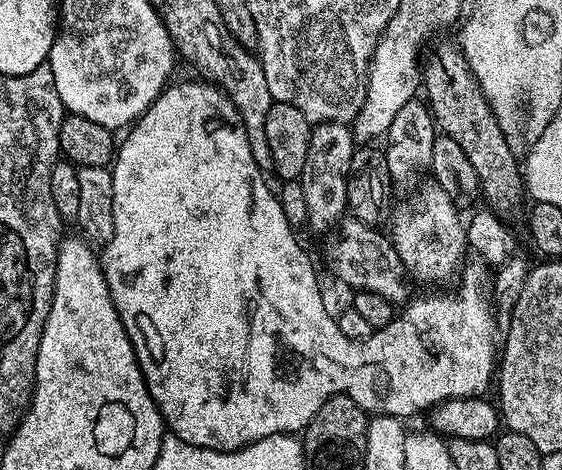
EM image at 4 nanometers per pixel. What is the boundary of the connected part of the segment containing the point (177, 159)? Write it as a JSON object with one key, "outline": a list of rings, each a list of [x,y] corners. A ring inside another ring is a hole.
{"outline":[[[201,79],[196,80],[181,81],[178,85],[173,83],[162,89],[161,94],[145,108],[144,113],[124,134],[125,142],[122,145],[120,142],[111,162],[113,231],[104,242],[105,250],[100,250],[99,253],[101,273],[105,276],[113,305],[117,308],[119,319],[131,339],[131,347],[137,356],[145,386],[151,399],[157,404],[161,420],[165,422],[168,432],[183,439],[183,443],[229,453],[233,449],[241,449],[244,445],[250,445],[276,433],[293,435],[304,430],[305,426],[311,423],[315,411],[319,411],[319,407],[323,407],[329,397],[344,395],[365,410],[366,414],[388,415],[392,409],[407,409],[413,413],[419,410],[423,403],[433,405],[455,397],[476,397],[484,394],[484,389],[488,385],[490,388],[495,377],[495,322],[491,316],[491,305],[487,300],[486,290],[485,293],[481,290],[480,279],[473,273],[467,274],[461,290],[454,297],[414,296],[401,309],[402,313],[400,310],[399,315],[394,316],[391,323],[387,323],[385,329],[375,329],[365,341],[347,339],[347,335],[339,331],[336,316],[325,310],[325,301],[321,298],[320,287],[317,286],[313,261],[305,254],[304,247],[297,242],[298,234],[289,225],[281,202],[278,201],[278,194],[273,189],[269,190],[269,185],[265,182],[268,181],[266,174],[262,173],[255,163],[247,131],[243,131],[243,123],[231,120],[235,113],[233,104],[216,85]]]}

